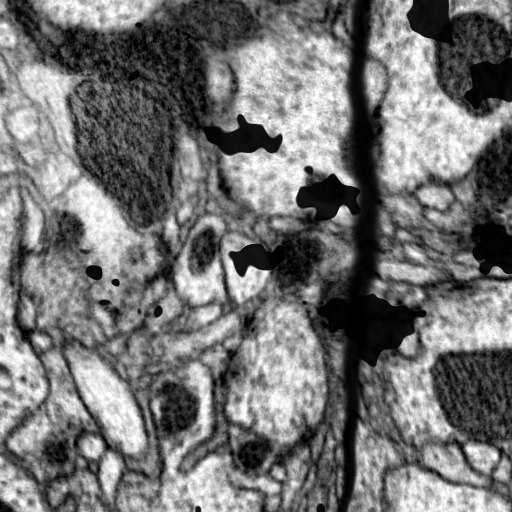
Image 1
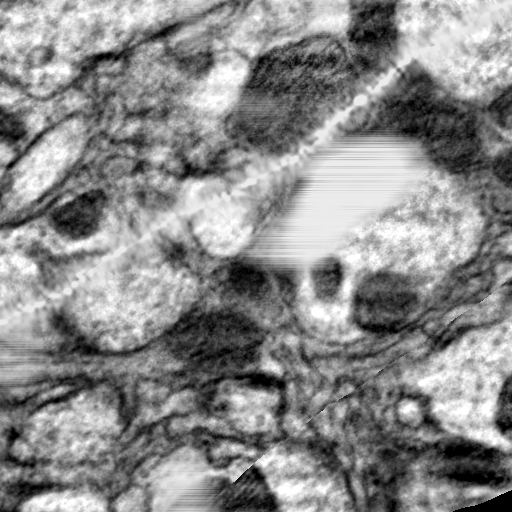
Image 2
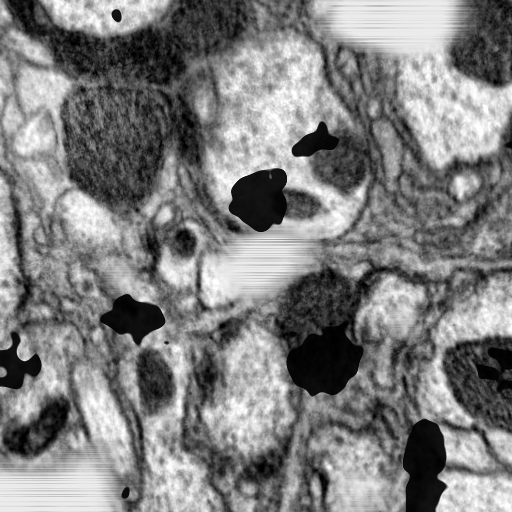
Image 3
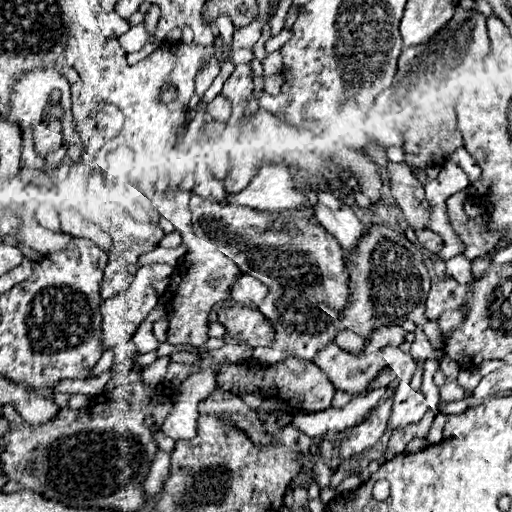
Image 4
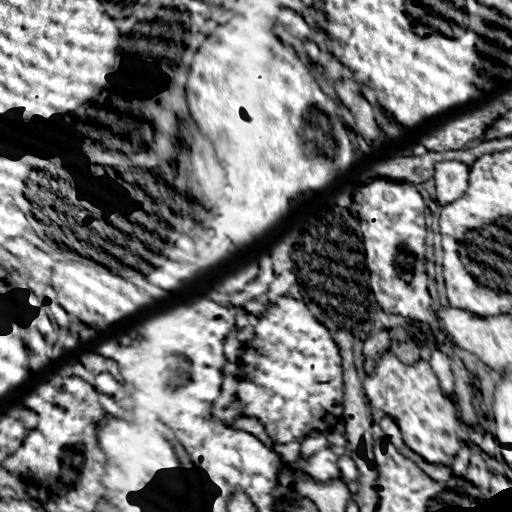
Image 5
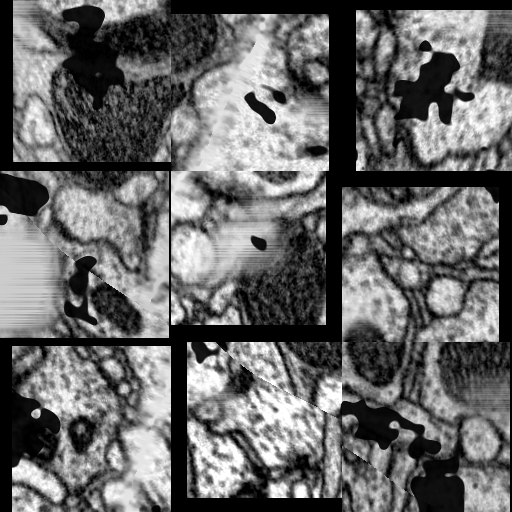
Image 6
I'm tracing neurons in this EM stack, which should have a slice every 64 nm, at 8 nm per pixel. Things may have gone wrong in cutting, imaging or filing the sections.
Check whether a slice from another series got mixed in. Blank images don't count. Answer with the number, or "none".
4

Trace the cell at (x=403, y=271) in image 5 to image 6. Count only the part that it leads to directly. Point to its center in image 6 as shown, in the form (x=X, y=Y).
(x=365, y=309)

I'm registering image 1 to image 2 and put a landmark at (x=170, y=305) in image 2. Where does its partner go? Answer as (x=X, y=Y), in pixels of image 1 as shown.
(x=295, y=337)

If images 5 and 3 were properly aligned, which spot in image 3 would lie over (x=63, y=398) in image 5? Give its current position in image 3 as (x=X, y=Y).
(x=58, y=342)

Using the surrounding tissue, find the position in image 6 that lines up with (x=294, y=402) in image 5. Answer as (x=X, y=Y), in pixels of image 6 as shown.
(x=281, y=426)

